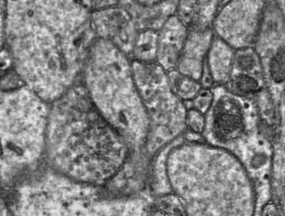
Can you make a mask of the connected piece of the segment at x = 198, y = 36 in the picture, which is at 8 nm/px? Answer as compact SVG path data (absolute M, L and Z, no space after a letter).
M189 27L188 34L181 51L176 68L178 71L195 81L202 75L202 62L207 55L214 37L212 27L198 30Z

